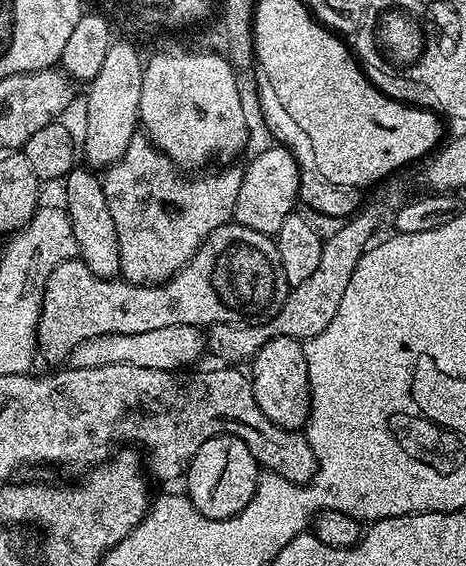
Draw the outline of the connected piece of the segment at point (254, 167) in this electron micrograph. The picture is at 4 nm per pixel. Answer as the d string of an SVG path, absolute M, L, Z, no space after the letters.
M272 145L260 151L248 167L243 168L242 189L238 189L238 205L235 222L246 225L246 229L256 229L273 237L282 229L282 221L297 210L300 197L300 170L294 157L282 146Z

